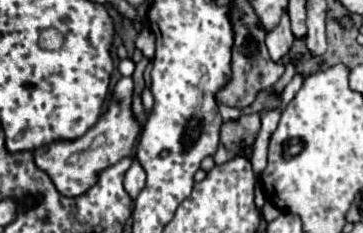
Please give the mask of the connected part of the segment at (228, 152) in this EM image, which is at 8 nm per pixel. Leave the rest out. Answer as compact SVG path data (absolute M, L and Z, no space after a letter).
M261 113L245 115L239 121L227 121L221 127L221 147L215 153L215 163L221 165L231 161L235 155L245 155L251 159L253 143L261 127Z

